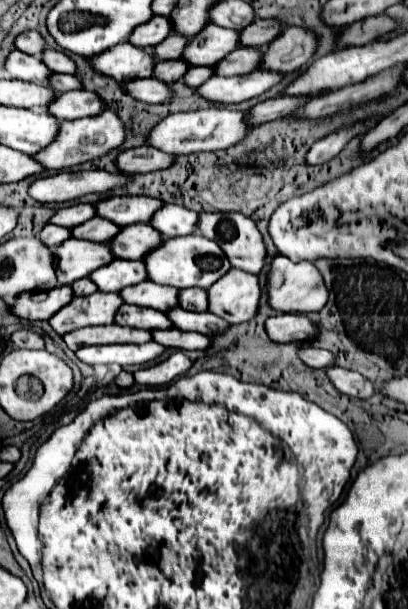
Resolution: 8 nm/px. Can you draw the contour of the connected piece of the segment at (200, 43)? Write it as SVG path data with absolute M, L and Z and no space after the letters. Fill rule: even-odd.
M211 24L207 26L207 30L201 30L191 40L191 46L187 46L183 58L187 58L191 66L203 66L203 64L213 66L239 46L241 46L241 34L237 30Z

